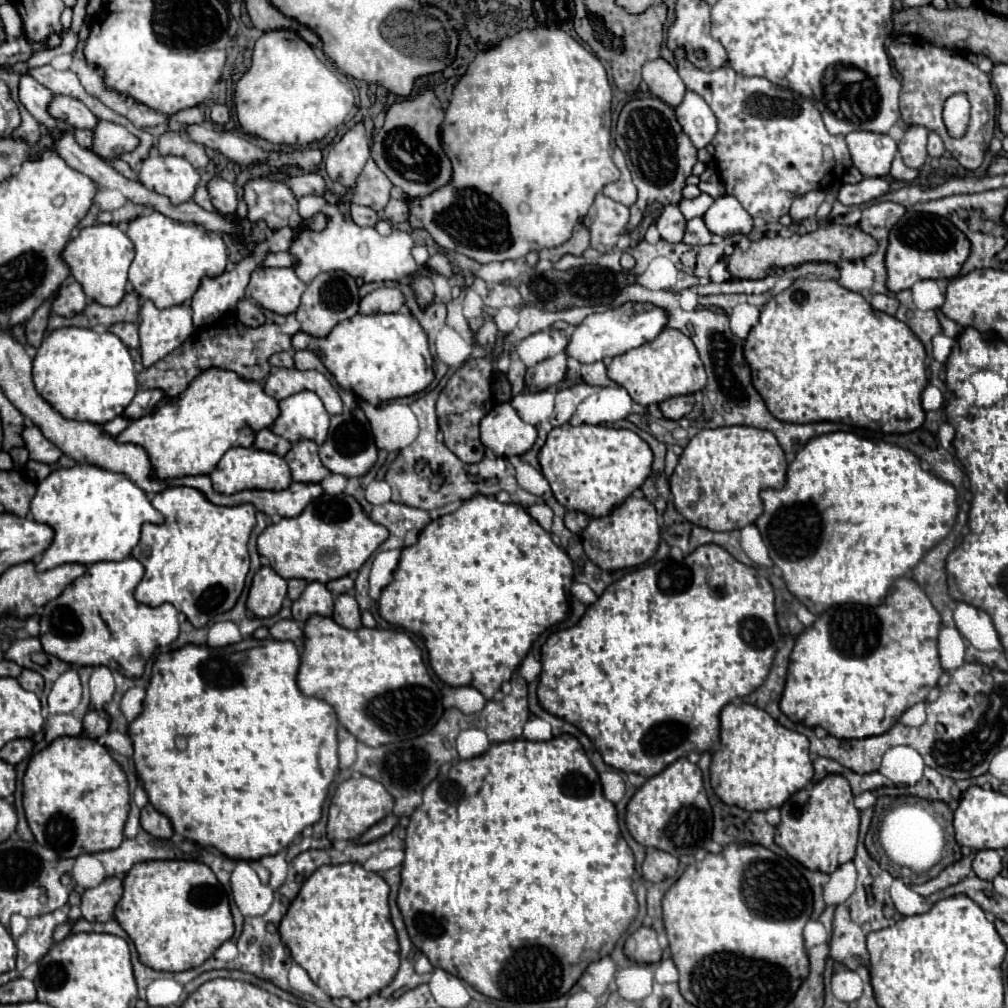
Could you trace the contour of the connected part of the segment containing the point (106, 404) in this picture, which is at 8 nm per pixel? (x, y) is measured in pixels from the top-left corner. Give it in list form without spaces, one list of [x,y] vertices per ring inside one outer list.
[[[62,327],[46,335],[34,357],[32,377],[40,397],[62,417],[94,425],[104,425],[122,415],[138,391],[128,347],[110,331],[96,333],[82,327]]]

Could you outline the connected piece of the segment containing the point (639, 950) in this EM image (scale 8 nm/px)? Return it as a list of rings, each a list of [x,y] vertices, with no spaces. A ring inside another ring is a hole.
[[[652,927],[636,929],[624,945],[624,953],[636,963],[656,963],[662,957],[662,947],[658,943],[656,931]]]

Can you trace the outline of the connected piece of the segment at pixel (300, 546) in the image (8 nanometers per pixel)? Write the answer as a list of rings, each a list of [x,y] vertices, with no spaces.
[[[320,495],[314,499],[298,517],[292,519],[280,519],[278,523],[272,523],[264,529],[264,533],[258,537],[258,553],[268,559],[270,567],[284,579],[304,579],[304,581],[318,581],[318,583],[328,583],[340,577],[346,577],[352,571],[358,571],[366,559],[386,541],[388,529],[384,525],[374,523],[360,503],[350,497],[350,495]]]

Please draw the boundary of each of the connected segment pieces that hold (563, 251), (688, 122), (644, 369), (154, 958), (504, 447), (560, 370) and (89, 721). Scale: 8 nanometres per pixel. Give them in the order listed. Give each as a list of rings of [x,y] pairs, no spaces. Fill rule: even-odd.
[[[578,223],[572,231],[572,237],[566,243],[562,243],[554,249],[542,249],[538,255],[540,255],[540,259],[550,259],[552,263],[556,263],[560,257],[564,257],[568,253],[570,255],[582,255],[588,249],[588,245],[590,245],[590,233],[582,223]]]
[[[686,89],[682,103],[676,107],[676,117],[696,149],[706,147],[718,131],[716,115],[710,105],[690,89]]]
[[[662,329],[656,339],[646,341],[644,345],[630,349],[624,355],[616,355],[608,367],[610,379],[622,385],[630,397],[640,405],[662,403],[670,397],[692,395],[704,389],[706,373],[704,365],[698,357],[698,349],[690,337],[680,333],[678,329]]]
[[[144,861],[134,865],[124,879],[124,895],[116,905],[114,917],[136,945],[140,961],[158,971],[194,969],[234,935],[228,897],[212,869],[198,861]]]
[[[502,403],[482,419],[480,441],[498,457],[524,455],[536,441],[536,427],[526,425],[510,403]]]
[[[556,353],[550,359],[540,361],[538,365],[526,371],[526,387],[548,389],[552,385],[560,385],[566,377],[566,353]]]
[[[88,711],[84,715],[84,733],[90,737],[90,739],[98,739],[102,737],[104,733],[108,731],[108,717],[104,711]]]

